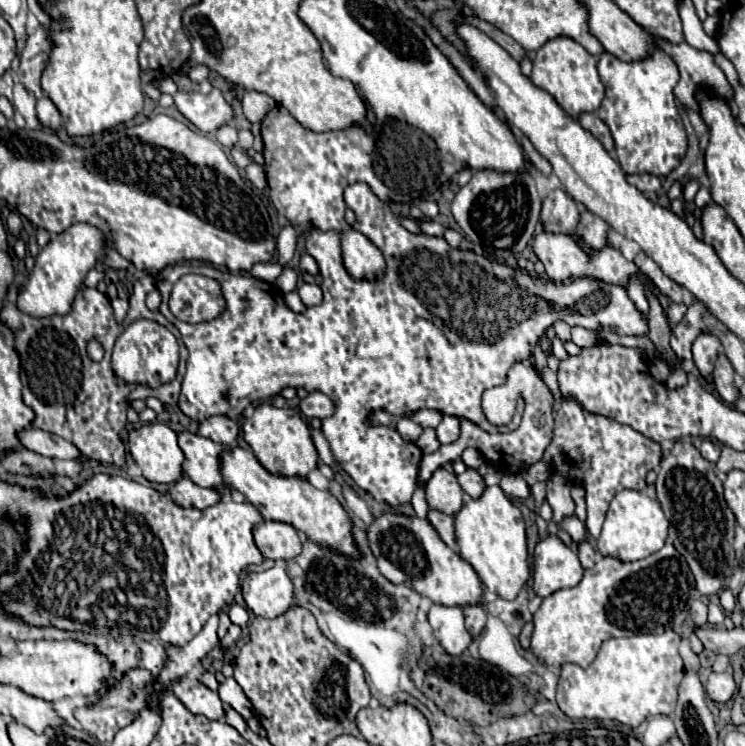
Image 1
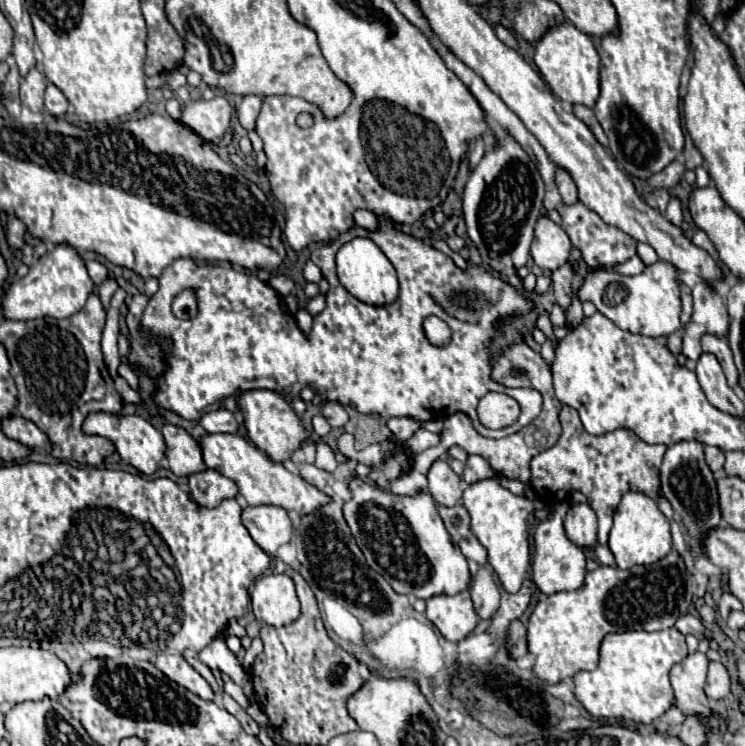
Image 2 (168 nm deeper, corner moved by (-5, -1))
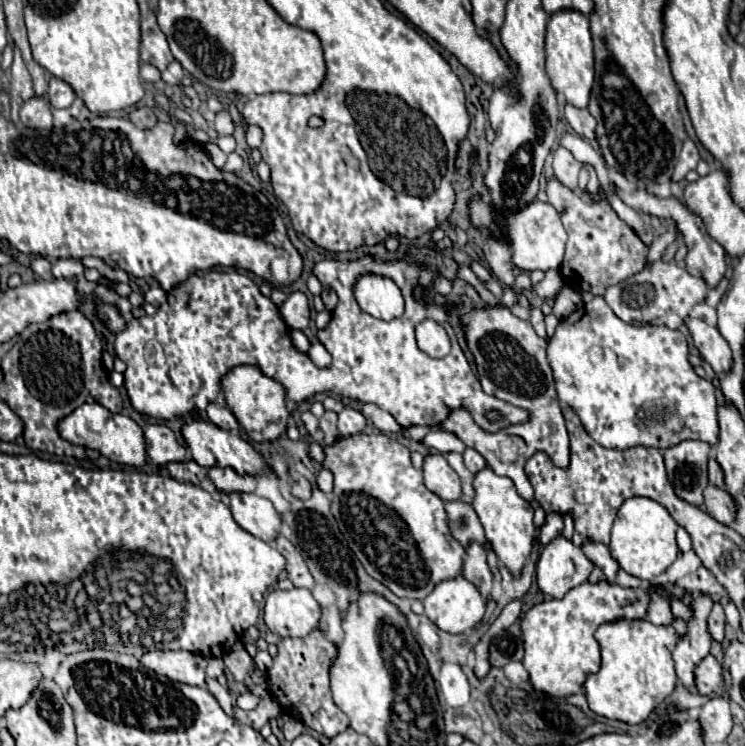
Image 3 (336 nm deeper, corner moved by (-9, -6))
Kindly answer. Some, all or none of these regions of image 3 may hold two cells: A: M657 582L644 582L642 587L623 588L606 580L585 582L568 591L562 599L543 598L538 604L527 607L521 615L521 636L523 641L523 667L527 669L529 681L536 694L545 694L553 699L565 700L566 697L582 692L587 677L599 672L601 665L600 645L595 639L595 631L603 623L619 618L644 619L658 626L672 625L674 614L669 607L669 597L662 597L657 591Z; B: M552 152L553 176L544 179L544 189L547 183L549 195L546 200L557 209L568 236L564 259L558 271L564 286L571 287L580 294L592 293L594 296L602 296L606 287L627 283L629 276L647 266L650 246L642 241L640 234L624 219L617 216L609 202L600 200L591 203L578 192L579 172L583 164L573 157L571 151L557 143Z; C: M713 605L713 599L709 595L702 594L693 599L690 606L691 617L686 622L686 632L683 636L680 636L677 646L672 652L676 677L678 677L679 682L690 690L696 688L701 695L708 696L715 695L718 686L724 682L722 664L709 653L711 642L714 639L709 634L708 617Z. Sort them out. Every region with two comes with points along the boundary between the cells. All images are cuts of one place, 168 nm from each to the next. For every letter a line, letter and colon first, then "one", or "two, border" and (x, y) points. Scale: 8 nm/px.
A: two, border (651, 583), (648, 590), (650, 600), (644, 612), (644, 618)
B: two, border (553, 176), (569, 189), (577, 192)
C: two, border (710, 654), (693, 671), (695, 687)

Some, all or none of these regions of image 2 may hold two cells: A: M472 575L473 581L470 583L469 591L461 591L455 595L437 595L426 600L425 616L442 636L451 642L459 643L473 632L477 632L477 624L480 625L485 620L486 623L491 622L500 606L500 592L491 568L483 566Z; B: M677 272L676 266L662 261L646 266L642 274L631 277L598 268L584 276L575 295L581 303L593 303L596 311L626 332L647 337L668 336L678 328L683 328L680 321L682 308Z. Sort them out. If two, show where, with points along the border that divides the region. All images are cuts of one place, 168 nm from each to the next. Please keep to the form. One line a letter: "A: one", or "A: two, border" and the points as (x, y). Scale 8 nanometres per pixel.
A: two, border (469, 591), (468, 594), (473, 609), (481, 622)
B: one

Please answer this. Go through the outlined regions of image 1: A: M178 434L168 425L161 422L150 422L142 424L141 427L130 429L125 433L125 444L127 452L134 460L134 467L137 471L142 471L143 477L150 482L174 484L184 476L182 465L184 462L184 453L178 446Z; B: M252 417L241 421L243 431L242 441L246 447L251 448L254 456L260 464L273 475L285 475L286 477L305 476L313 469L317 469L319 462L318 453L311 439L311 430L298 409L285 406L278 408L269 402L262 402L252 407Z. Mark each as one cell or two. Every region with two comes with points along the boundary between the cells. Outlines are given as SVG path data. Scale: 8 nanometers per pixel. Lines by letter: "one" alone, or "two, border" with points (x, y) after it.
A: one
B: one

